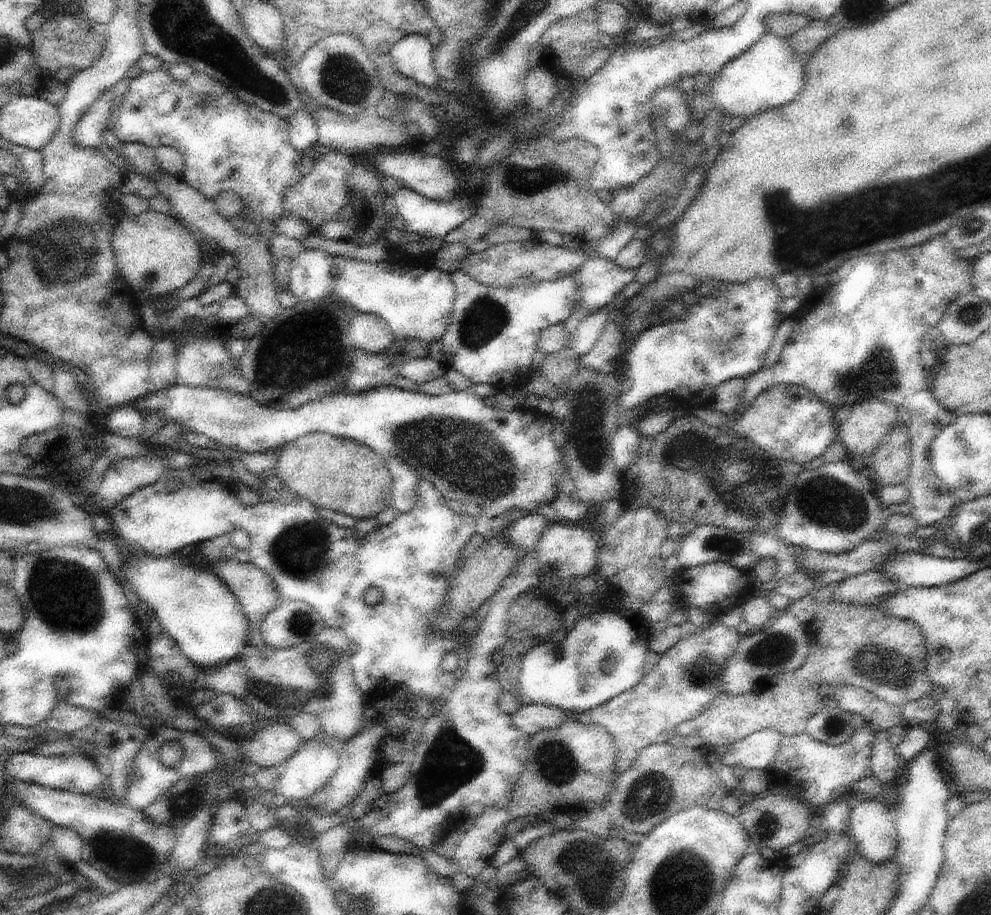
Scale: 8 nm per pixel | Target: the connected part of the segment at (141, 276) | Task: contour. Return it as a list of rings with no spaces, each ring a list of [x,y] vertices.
[[[142,212],[139,215],[124,215],[112,232],[112,250],[116,258],[116,266],[122,278],[134,292],[142,291],[154,297],[165,297],[172,294],[174,290],[180,290],[190,280],[199,276],[200,268],[203,266],[200,247],[194,237],[190,234],[188,226],[185,225],[177,215],[154,212]]]

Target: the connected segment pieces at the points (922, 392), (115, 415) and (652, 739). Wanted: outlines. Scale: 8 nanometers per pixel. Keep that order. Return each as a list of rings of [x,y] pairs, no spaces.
[[[938,236],[924,244],[854,257],[840,264],[834,272],[828,272],[826,284],[820,286],[820,290],[816,288],[810,296],[806,296],[802,306],[790,316],[794,320],[793,330],[776,366],[772,366],[770,370],[758,370],[758,376],[750,374],[746,378],[747,389],[742,404],[731,414],[725,414],[728,421],[718,428],[730,430],[736,424],[738,416],[756,400],[756,396],[764,390],[770,390],[776,384],[804,386],[836,410],[840,407],[851,407],[867,396],[898,403],[906,407],[911,416],[907,425],[912,464],[906,485],[911,493],[910,502],[913,504],[913,514],[916,516],[918,527],[932,526],[951,516],[956,511],[957,497],[954,496],[952,488],[946,482],[942,482],[932,469],[930,446],[934,438],[946,426],[954,424],[960,416],[956,412],[946,410],[928,388],[926,370],[920,360],[920,348],[928,330],[937,326],[950,304],[961,295],[975,292],[972,261],[958,258],[954,251],[948,240]]]
[[[134,404],[122,405],[113,409],[107,419],[108,430],[122,437],[139,438],[146,420]]]
[[[712,624],[704,632],[682,636],[636,686],[575,718],[580,722],[599,724],[612,734],[618,750],[617,770],[623,773],[647,746],[670,742],[682,722],[693,721],[708,708],[720,694],[722,672],[743,636],[736,628],[722,624]]]

